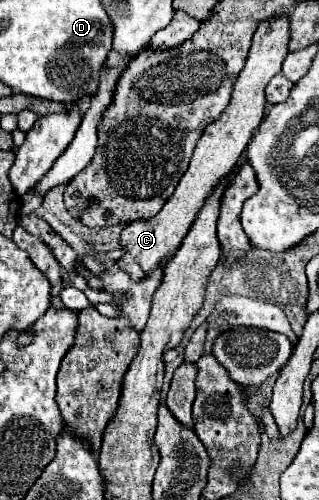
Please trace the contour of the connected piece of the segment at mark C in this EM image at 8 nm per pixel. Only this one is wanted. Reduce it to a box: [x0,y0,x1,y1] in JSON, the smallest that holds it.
[118,16,290,280]

